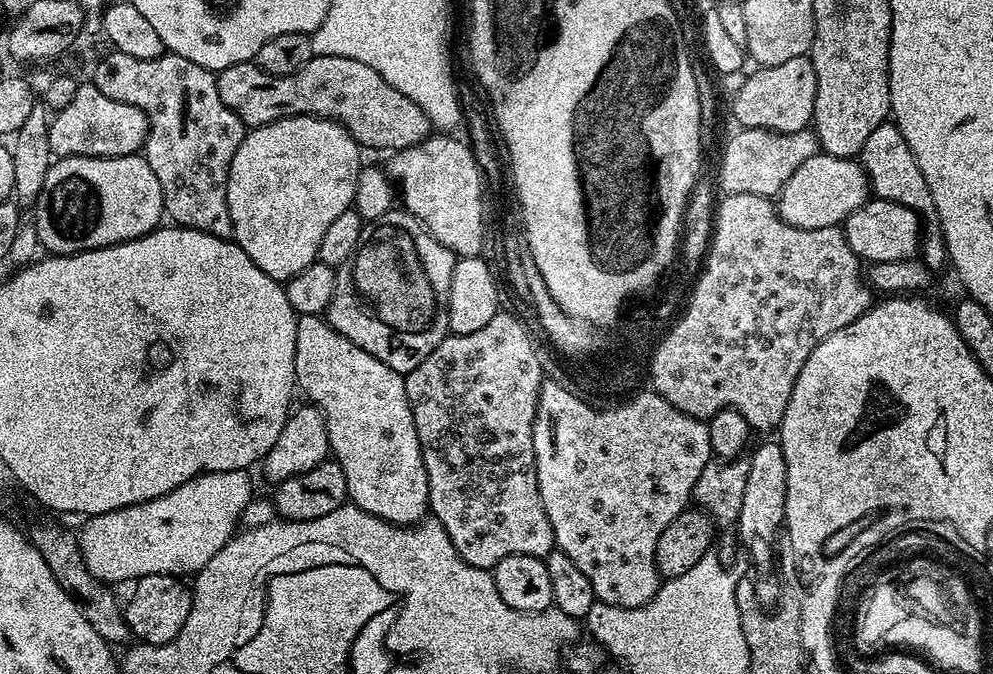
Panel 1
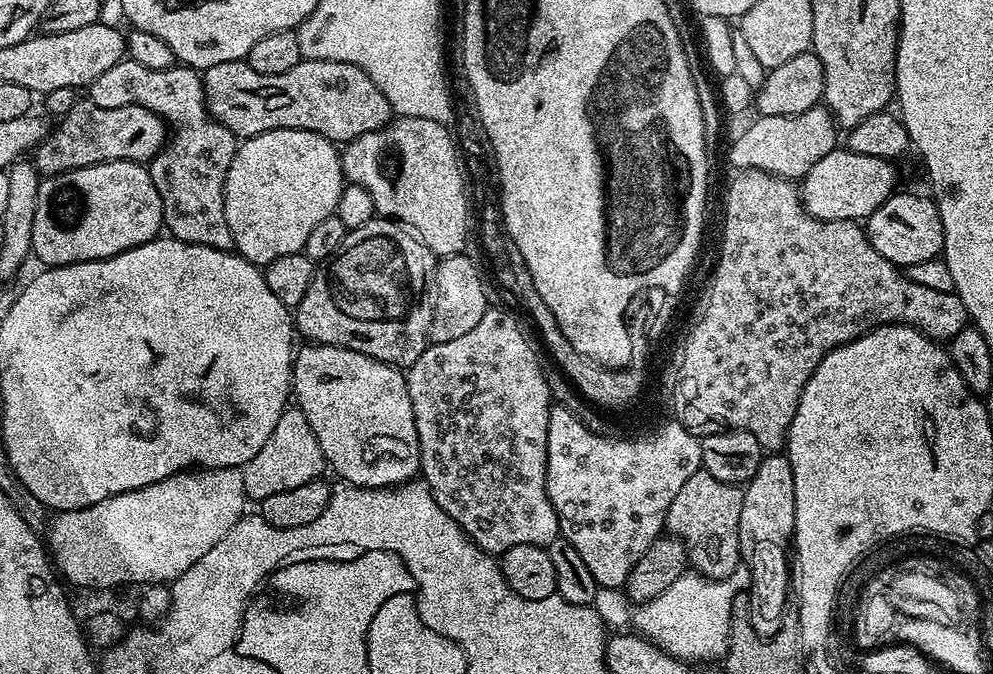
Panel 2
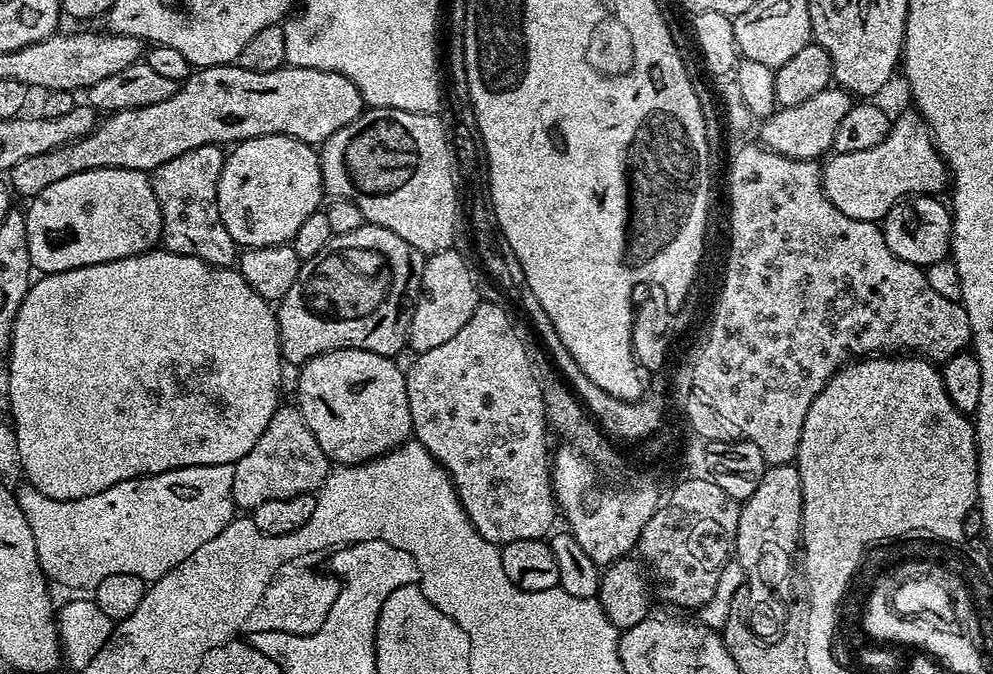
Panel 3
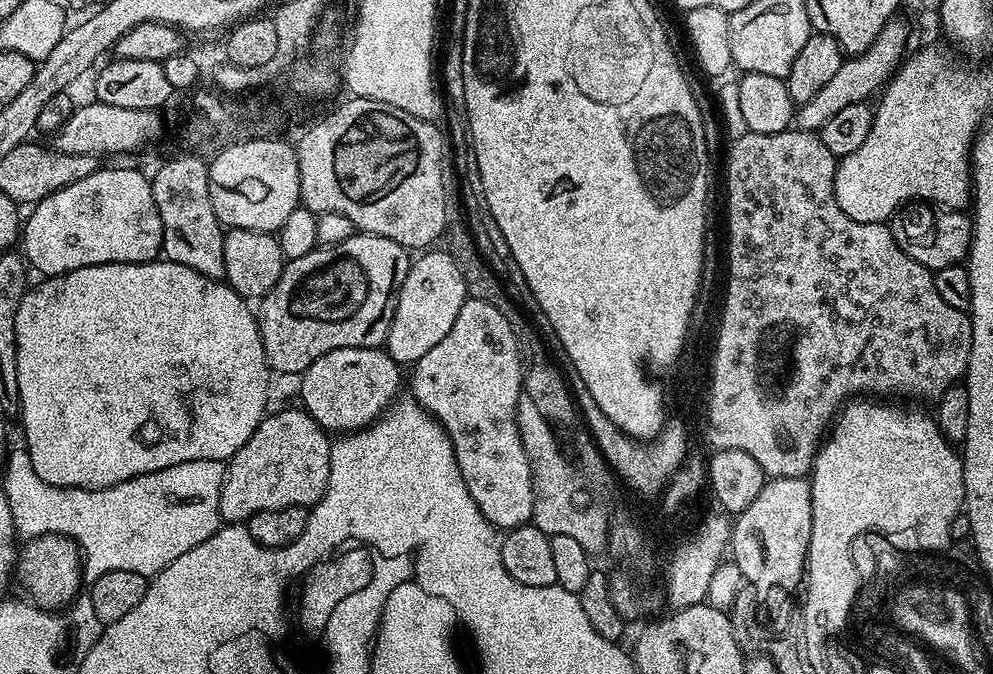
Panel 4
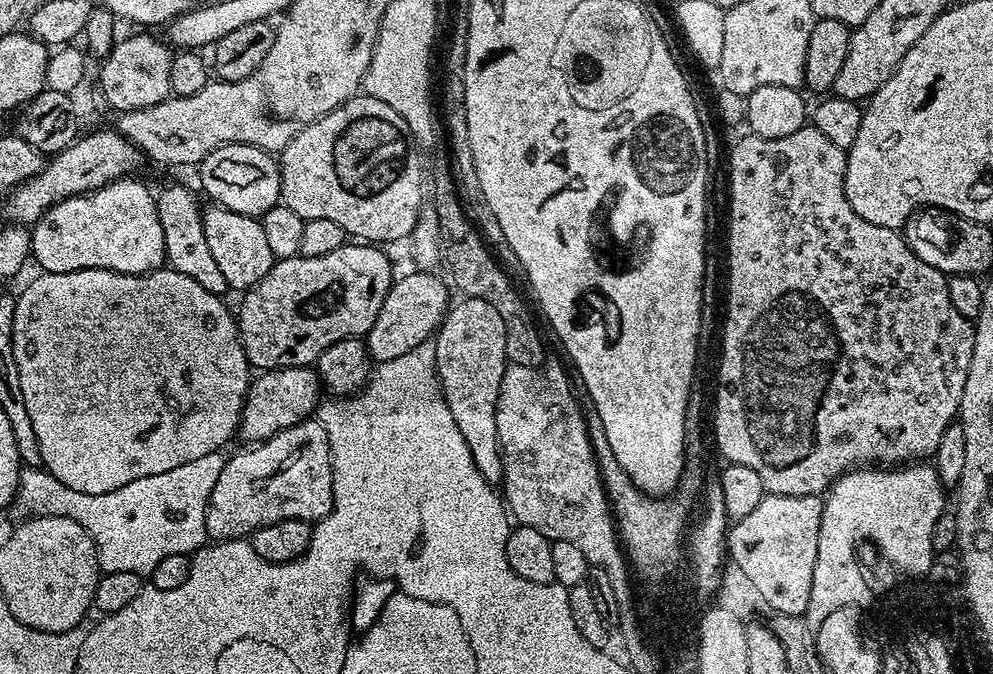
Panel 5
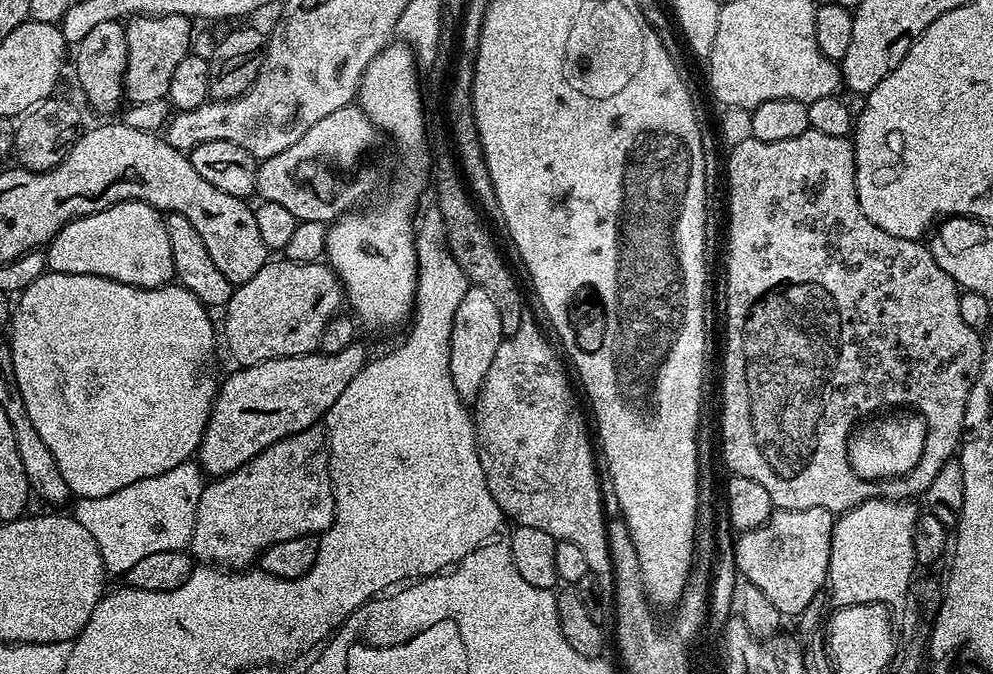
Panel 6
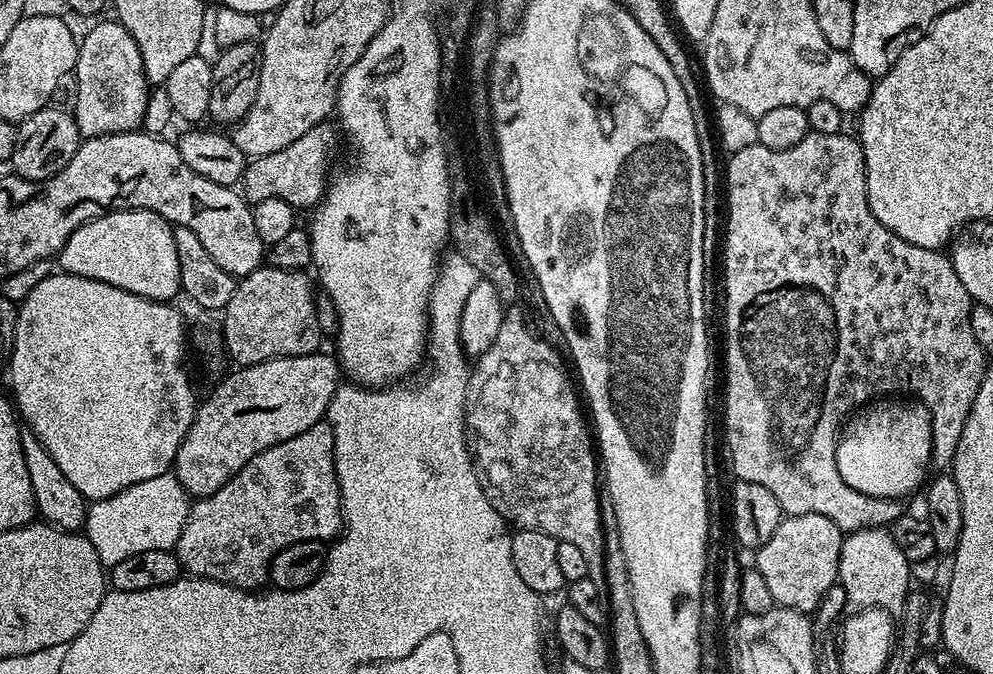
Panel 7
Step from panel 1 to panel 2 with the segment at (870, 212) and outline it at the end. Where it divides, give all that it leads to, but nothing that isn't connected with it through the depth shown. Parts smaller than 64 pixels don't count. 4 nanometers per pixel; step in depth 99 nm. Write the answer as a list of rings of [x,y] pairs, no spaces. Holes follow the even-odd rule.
[[[897,191],[889,200],[882,202],[882,206],[878,206],[878,210],[874,210],[874,214],[867,216],[866,231],[870,246],[874,246],[874,250],[878,250],[878,254],[882,254],[882,258],[886,258],[891,264],[897,266],[907,266],[914,262],[934,260],[944,251],[942,218],[940,217],[940,211],[936,209],[935,199],[928,194],[915,196],[912,192]]]

